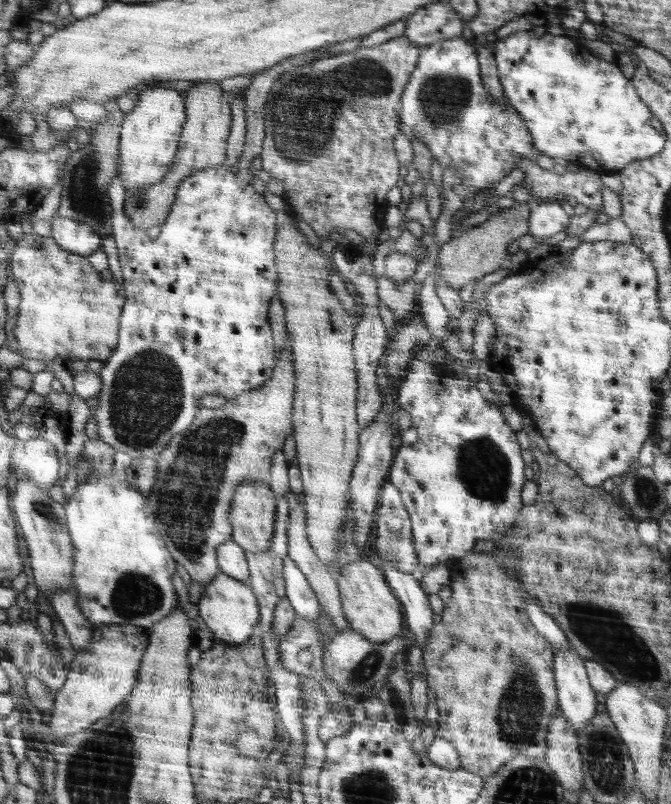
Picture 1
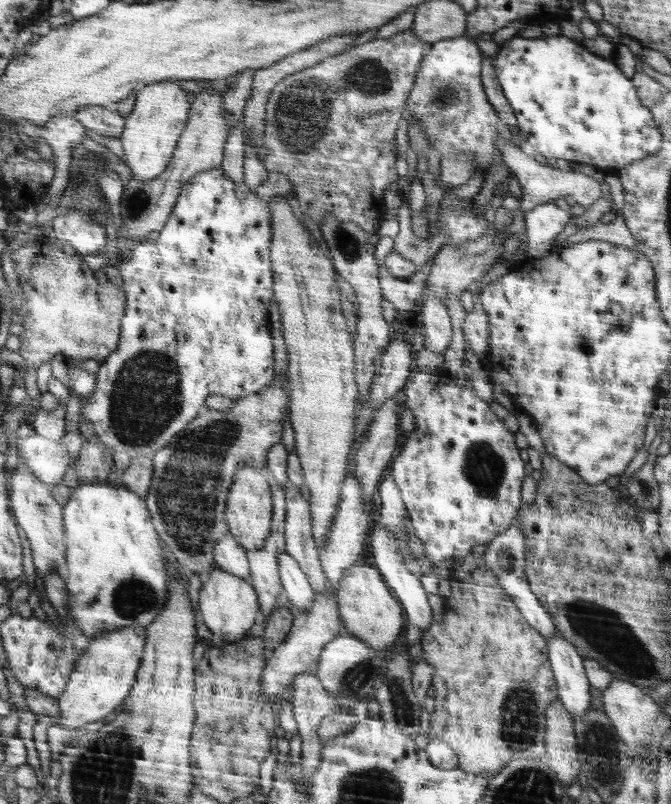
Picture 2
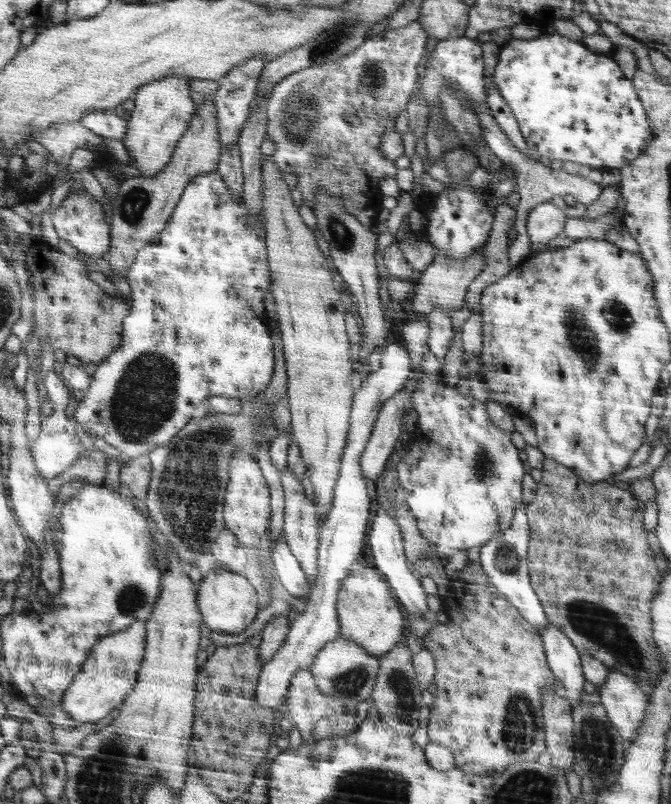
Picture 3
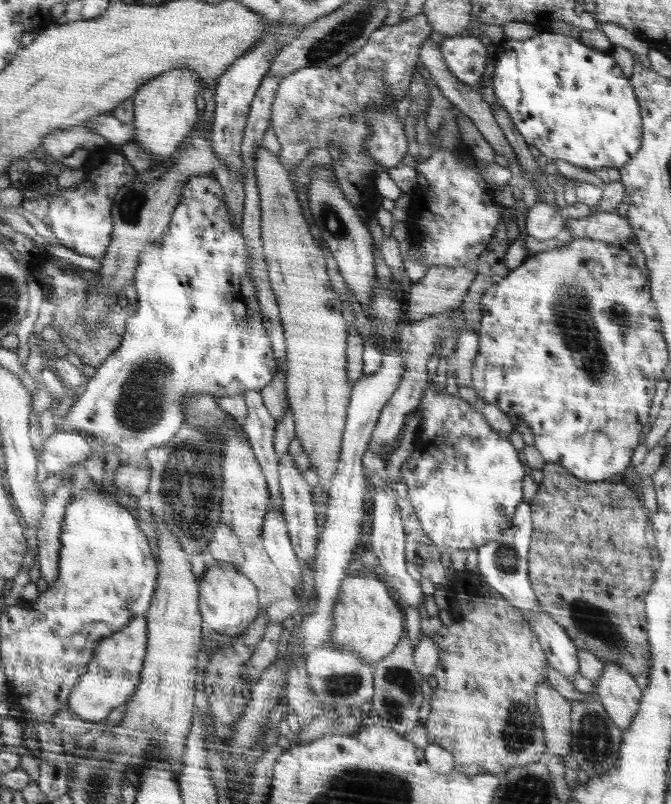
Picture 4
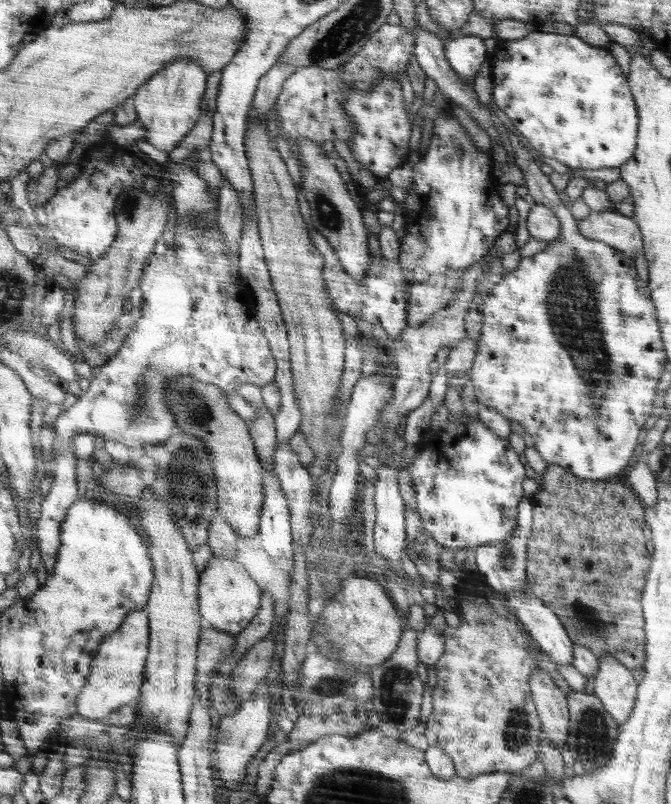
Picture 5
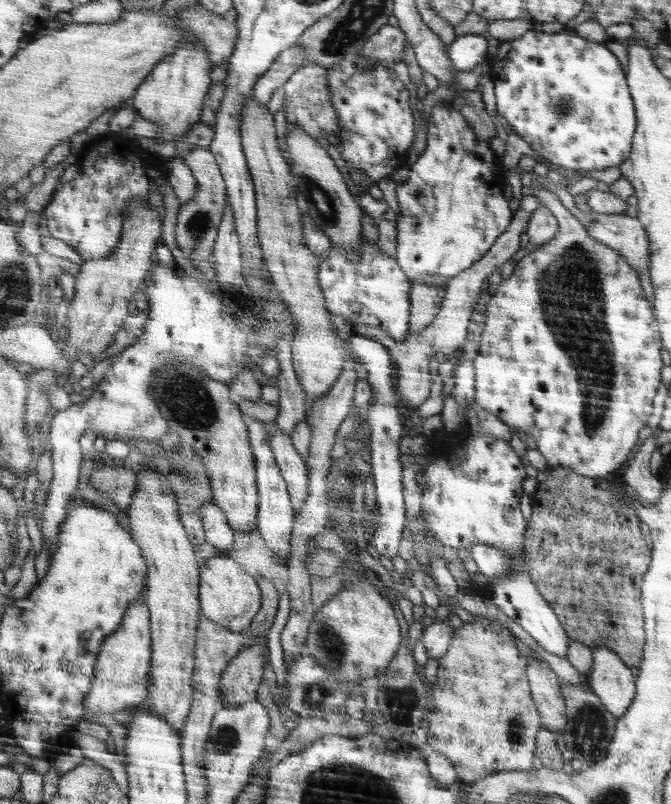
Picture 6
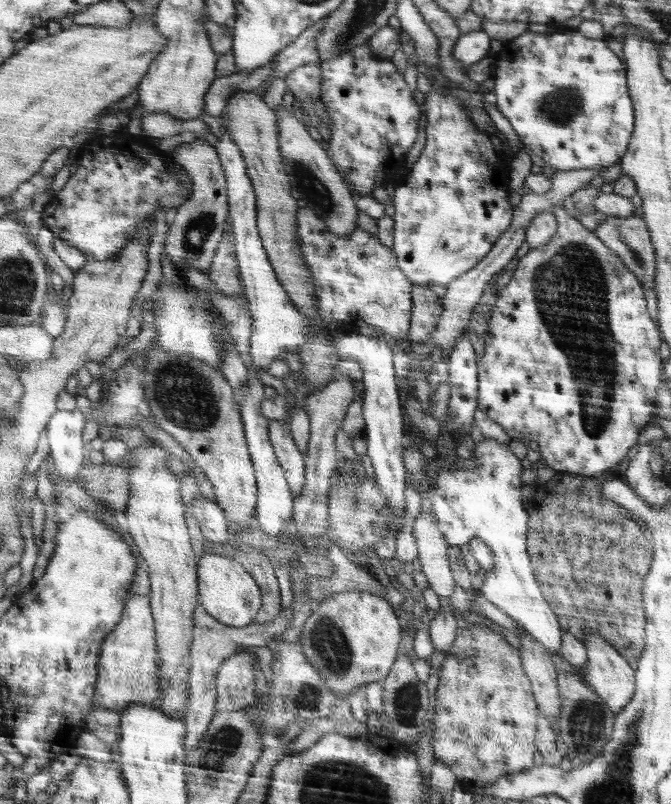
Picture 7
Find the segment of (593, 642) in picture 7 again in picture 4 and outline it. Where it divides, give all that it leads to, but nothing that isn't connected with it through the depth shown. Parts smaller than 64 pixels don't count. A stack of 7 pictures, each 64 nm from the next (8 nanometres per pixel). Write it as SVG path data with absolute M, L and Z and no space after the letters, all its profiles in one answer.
M604 663L600 678L594 682L594 694L604 704L613 724L626 734L633 726L644 698L644 690L634 682L632 674L621 665Z

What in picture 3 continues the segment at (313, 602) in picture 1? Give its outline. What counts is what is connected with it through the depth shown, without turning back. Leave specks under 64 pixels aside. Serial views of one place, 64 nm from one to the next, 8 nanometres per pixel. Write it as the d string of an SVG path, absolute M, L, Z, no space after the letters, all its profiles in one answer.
M278 538L270 544L270 555L272 557L280 584L288 590L290 596L309 600L311 587L308 585L307 576L302 570L296 557L290 552L286 538Z

